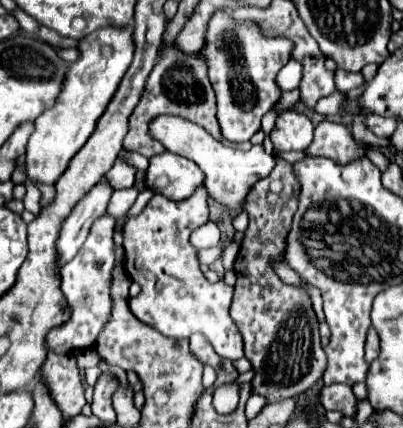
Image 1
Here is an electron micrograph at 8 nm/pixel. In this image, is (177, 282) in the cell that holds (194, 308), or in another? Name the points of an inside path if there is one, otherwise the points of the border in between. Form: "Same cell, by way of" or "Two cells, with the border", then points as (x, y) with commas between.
Same cell, by way of (174, 303)

